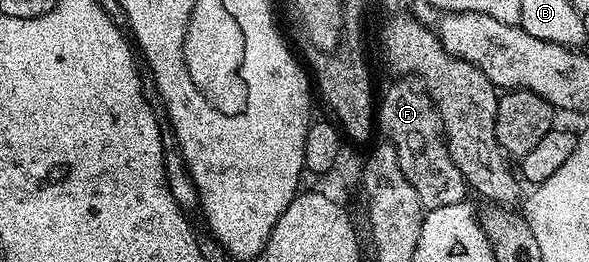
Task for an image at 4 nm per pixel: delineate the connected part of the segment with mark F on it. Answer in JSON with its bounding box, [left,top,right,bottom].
[375,77,467,211]

